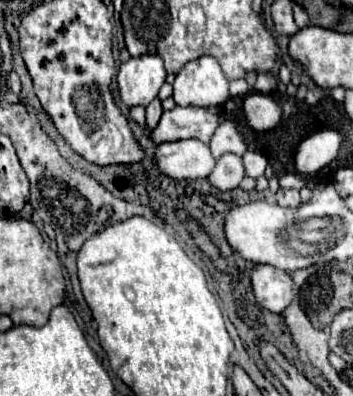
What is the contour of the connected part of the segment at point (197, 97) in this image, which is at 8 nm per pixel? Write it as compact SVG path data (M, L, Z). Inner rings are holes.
M200 57L186 63L172 87L172 97L182 107L214 107L228 99L228 79L214 57Z

